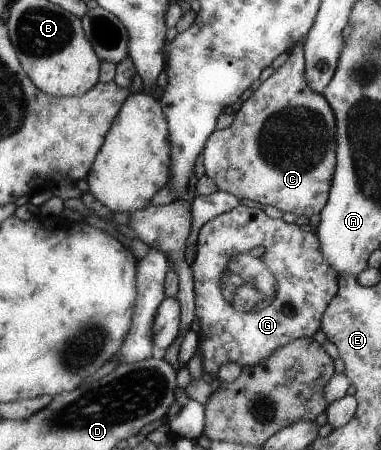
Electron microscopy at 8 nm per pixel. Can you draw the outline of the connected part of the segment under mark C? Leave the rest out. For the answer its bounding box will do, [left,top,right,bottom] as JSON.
[200,38,336,216]

